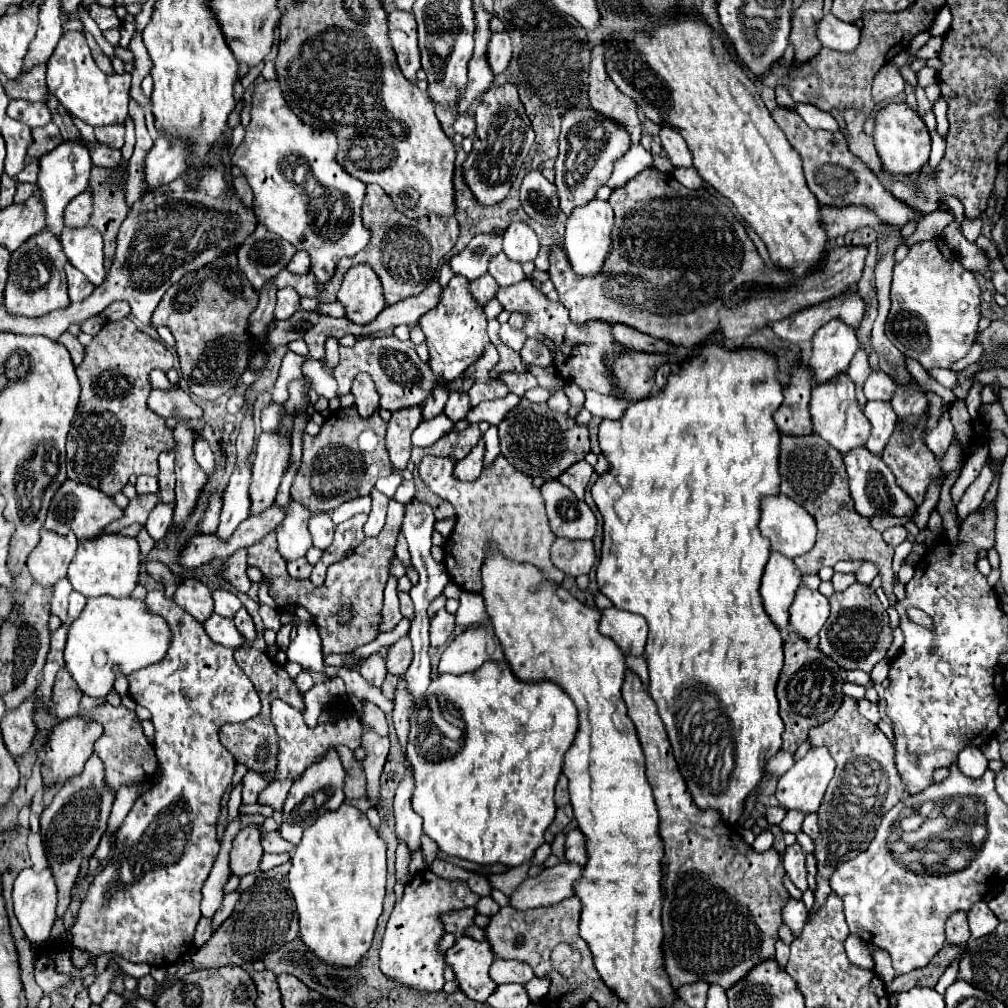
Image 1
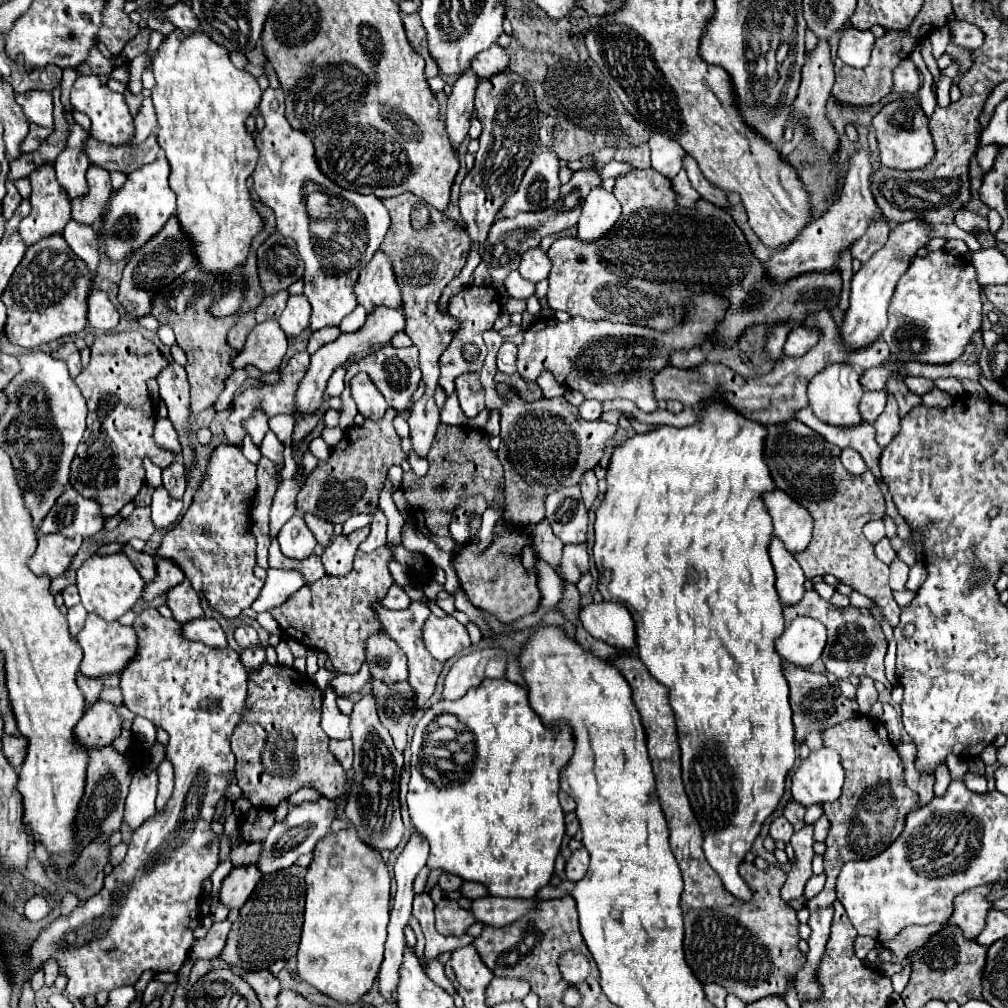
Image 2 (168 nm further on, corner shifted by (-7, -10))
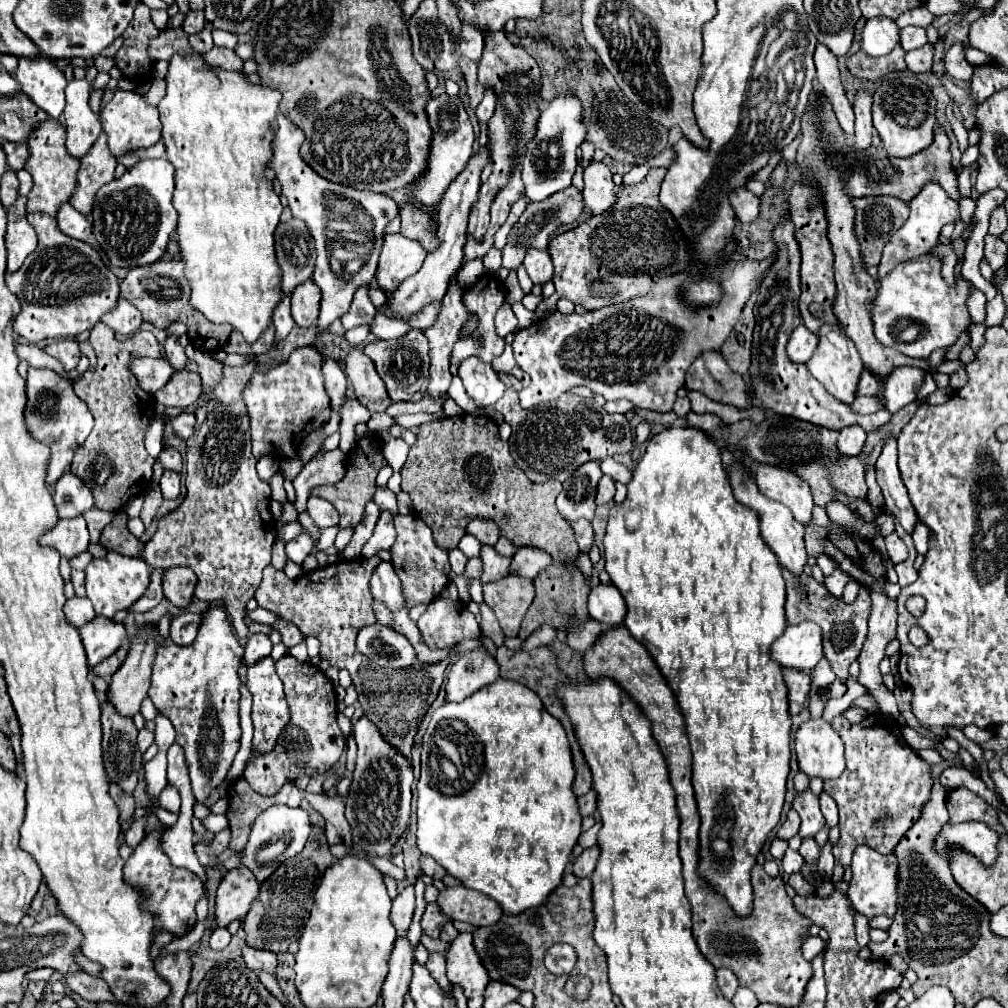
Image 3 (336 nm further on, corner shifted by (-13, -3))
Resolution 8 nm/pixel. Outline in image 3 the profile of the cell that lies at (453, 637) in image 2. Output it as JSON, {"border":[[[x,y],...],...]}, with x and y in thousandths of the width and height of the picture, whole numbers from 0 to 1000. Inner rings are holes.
{"border":[[[432,593],[424,601],[422,609],[414,615],[420,637],[426,643],[443,643],[455,635],[475,635],[477,625],[471,611],[463,605],[463,599],[443,593]]]}

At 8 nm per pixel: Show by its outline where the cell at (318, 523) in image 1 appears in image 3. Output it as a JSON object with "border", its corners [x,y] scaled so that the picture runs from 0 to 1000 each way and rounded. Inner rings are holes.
{"border":[[[309,492],[305,498],[305,508],[311,514],[314,524],[326,524],[326,522],[334,522],[336,518],[336,510],[332,508],[332,504],[328,502],[328,498]]]}

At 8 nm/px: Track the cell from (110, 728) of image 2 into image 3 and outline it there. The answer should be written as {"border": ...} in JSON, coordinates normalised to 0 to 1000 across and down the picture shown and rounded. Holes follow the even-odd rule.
{"border":[[[146,619],[138,625],[138,633],[130,635],[130,647],[124,653],[118,667],[112,669],[106,696],[114,698],[114,704],[120,710],[134,710],[138,706],[140,694],[146,690],[148,685],[148,671],[150,671],[150,657],[154,653],[154,637],[150,633],[152,621]]]}

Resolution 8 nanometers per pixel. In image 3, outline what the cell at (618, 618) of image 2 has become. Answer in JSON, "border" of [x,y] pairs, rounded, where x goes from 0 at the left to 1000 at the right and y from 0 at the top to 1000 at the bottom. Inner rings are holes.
{"border":[[[594,579],[592,583],[588,583],[584,589],[584,597],[582,597],[584,611],[588,615],[600,619],[602,623],[618,619],[618,615],[622,611],[620,601],[622,599],[620,599],[618,591],[612,587],[612,583],[608,579],[604,579],[604,581]]]}

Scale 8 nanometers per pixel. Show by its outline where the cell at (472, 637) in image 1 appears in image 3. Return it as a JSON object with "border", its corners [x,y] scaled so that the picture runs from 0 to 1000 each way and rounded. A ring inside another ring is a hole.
{"border":[[[467,645],[451,655],[443,669],[443,694],[457,696],[495,673],[495,659],[483,645]]]}

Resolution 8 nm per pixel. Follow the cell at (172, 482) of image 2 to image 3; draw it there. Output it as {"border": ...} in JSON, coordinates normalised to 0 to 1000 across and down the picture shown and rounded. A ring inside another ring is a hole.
{"border":[[[164,444],[158,450],[158,454],[160,454],[160,460],[162,460],[164,466],[172,466],[176,470],[182,468],[182,454],[180,454],[180,450],[174,444]]]}

